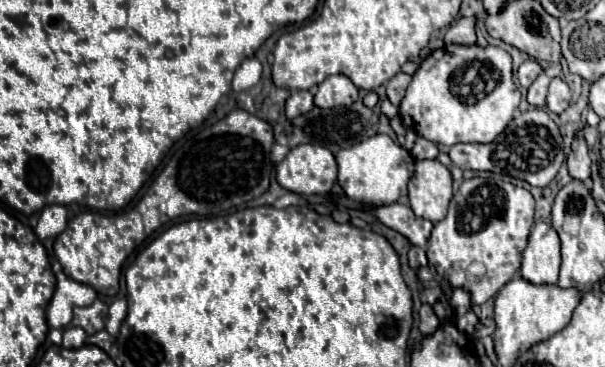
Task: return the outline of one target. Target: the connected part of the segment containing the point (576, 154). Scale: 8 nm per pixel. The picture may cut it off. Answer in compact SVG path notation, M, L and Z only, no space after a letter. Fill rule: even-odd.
M575 138L571 144L571 154L567 158L567 166L569 166L569 174L571 178L581 178L587 180L589 178L589 148L587 142L583 138Z

